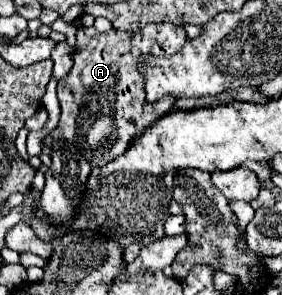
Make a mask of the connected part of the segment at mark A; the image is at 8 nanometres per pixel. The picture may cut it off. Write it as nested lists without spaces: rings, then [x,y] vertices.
[[[149,23],[135,33],[115,29],[99,33],[95,27],[81,27],[73,53],[75,65],[57,87],[61,121],[43,139],[45,147],[51,147],[55,141],[67,141],[87,157],[93,169],[123,155],[123,151],[129,149],[127,139],[145,131],[145,127],[169,111],[176,101],[174,97],[163,97],[155,105],[145,101],[145,87],[139,71],[141,59],[149,55],[169,57],[183,49],[185,43],[185,29],[173,23]]]

